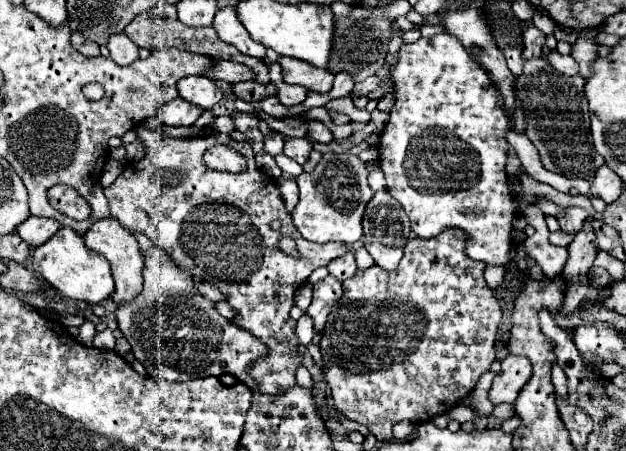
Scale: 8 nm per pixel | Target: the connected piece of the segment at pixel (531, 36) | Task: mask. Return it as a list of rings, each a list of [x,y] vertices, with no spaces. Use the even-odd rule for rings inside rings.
[[[530,26],[524,30],[524,58],[542,58],[544,56],[546,34]]]

